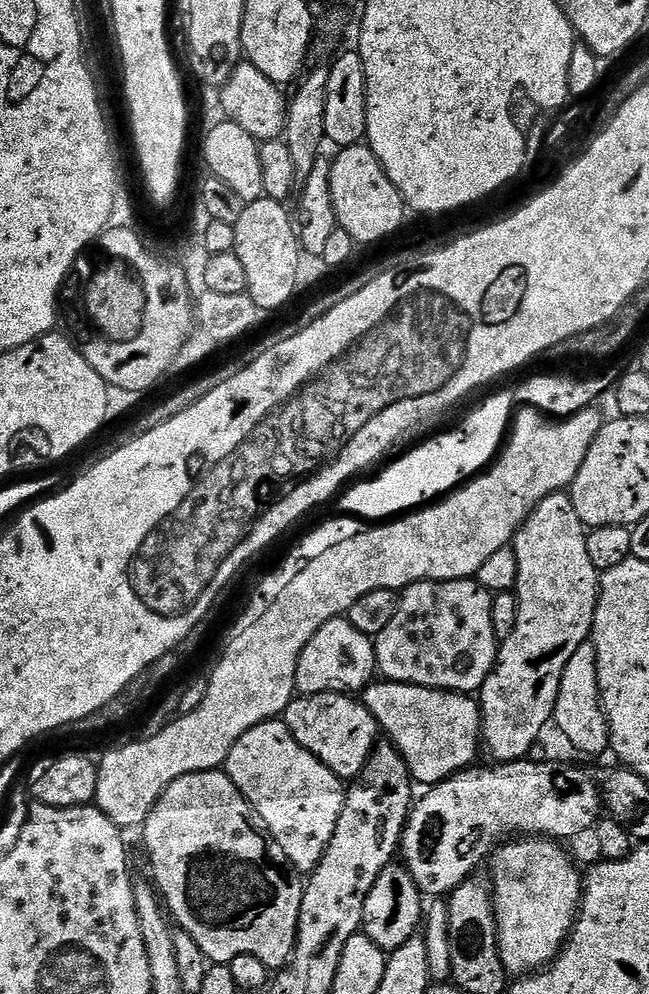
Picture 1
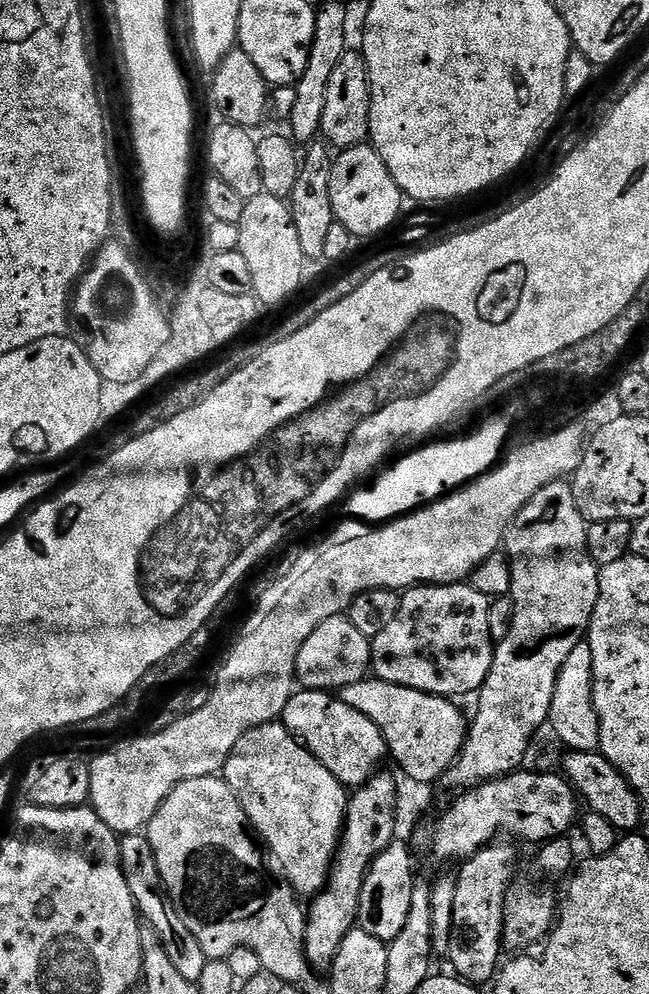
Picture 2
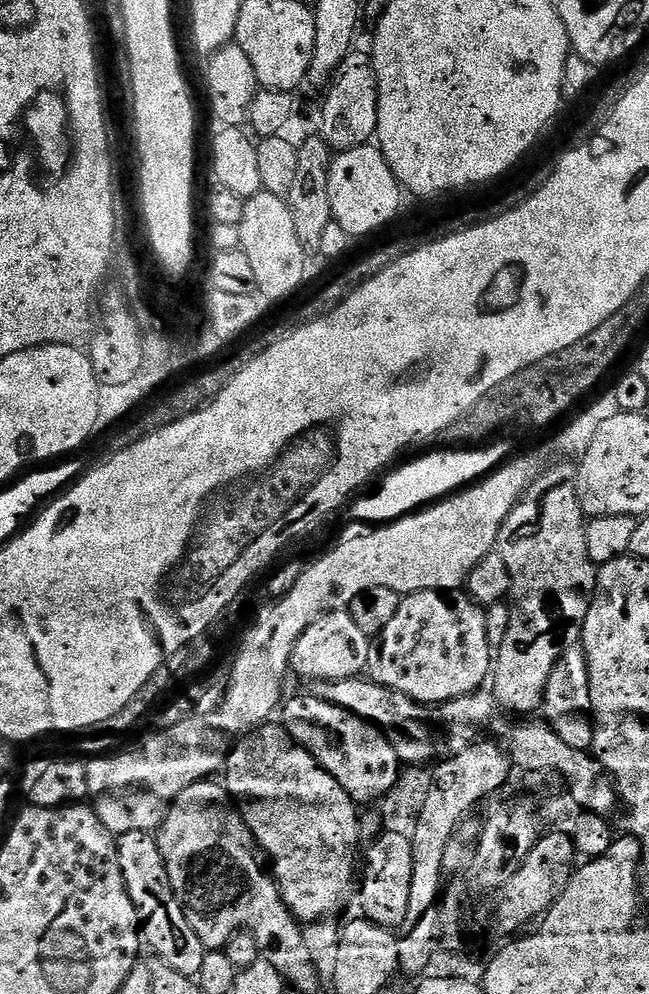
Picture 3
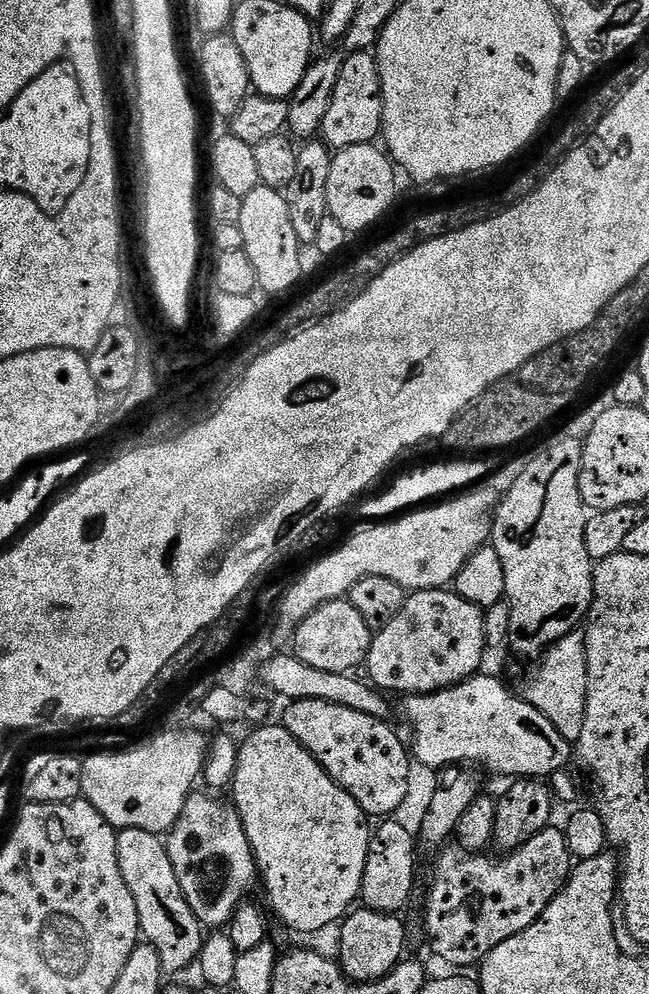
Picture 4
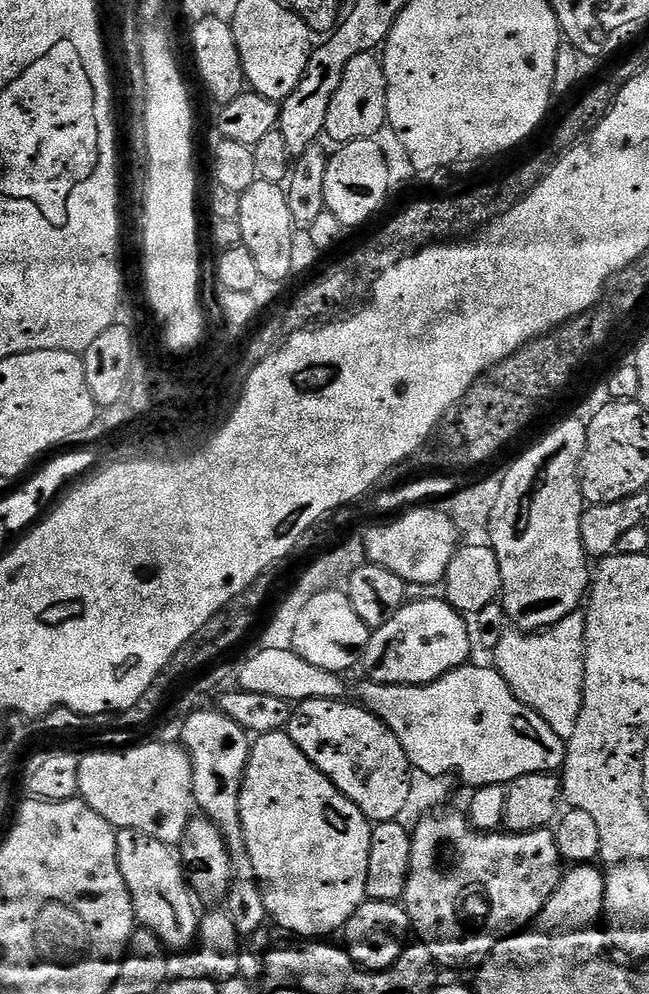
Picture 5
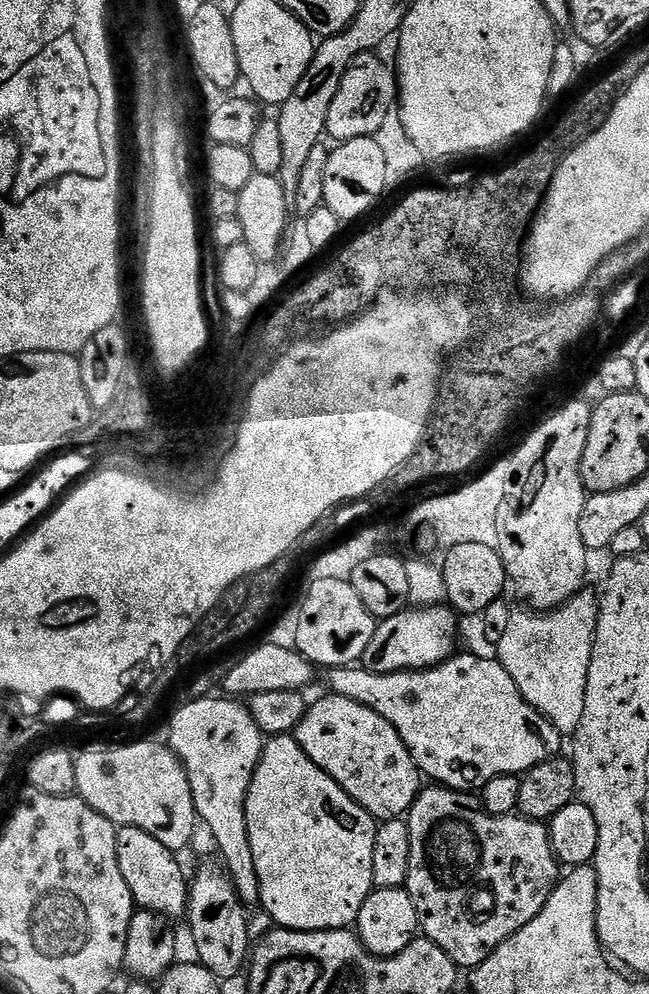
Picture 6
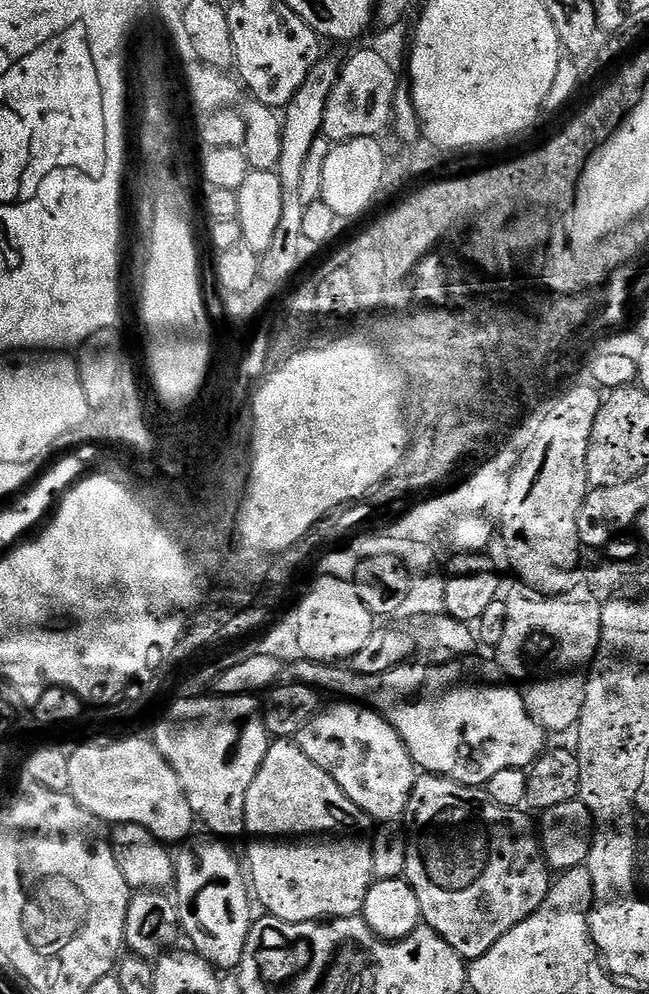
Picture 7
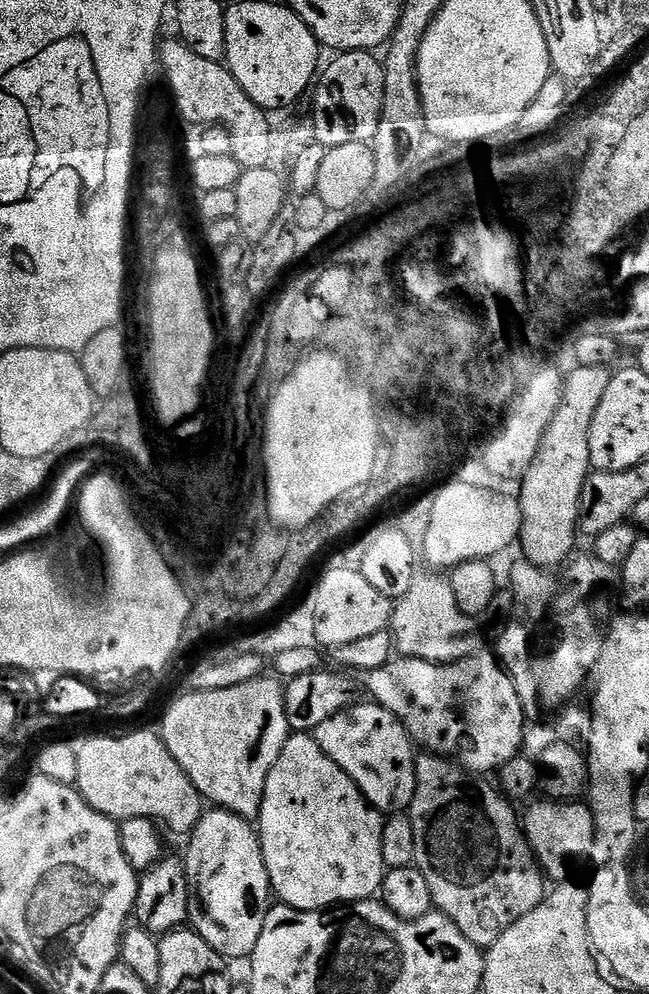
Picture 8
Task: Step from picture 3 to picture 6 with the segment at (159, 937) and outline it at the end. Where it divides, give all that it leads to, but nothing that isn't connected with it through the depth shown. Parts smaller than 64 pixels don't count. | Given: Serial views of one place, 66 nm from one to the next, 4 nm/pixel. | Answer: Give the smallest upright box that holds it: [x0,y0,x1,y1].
[116,828,189,918]

